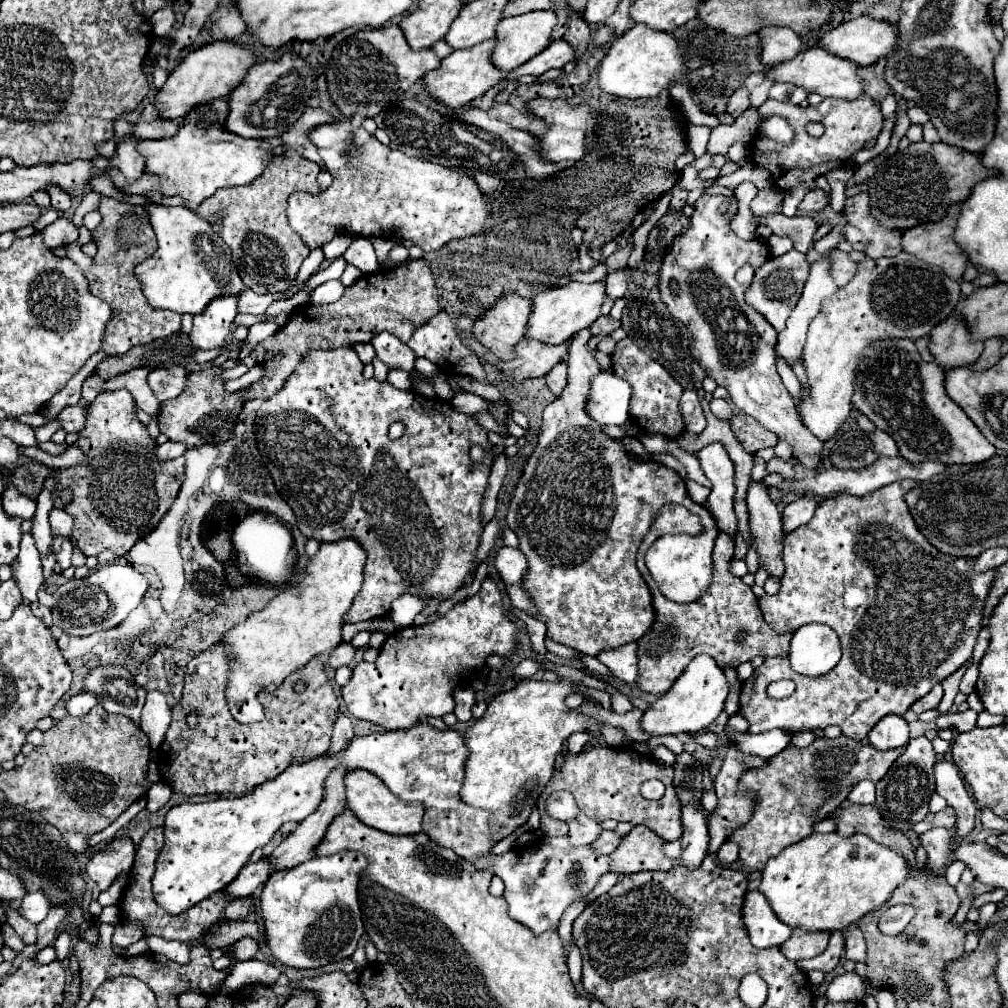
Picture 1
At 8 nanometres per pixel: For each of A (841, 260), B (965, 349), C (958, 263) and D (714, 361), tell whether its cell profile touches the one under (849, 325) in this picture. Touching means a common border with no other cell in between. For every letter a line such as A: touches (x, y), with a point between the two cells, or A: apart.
A: touches (852, 277)
B: touches (938, 324)
C: touches (916, 257)
D: touches (806, 427)

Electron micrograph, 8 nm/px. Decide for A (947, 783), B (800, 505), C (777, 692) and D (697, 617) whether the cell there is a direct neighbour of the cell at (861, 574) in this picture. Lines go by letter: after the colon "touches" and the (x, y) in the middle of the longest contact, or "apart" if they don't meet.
A: apart
B: touches (809, 520)
C: touches (778, 681)
D: touches (768, 623)

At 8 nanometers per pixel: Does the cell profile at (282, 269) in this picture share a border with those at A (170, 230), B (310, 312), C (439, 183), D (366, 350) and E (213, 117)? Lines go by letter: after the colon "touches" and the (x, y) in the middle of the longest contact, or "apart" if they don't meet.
A: touches (232, 260)
B: apart
C: touches (290, 223)
D: apart
E: touches (238, 185)

